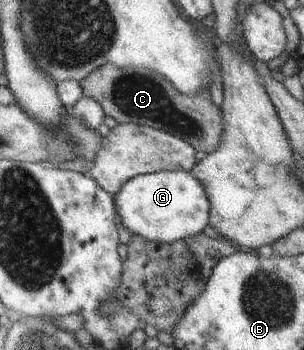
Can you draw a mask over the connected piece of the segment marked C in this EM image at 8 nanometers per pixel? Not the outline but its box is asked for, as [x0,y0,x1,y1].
[80,63,224,156]

